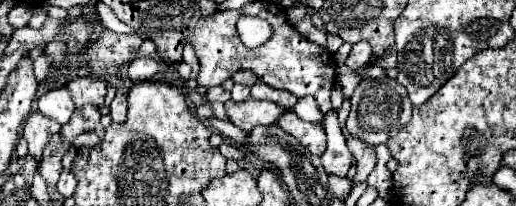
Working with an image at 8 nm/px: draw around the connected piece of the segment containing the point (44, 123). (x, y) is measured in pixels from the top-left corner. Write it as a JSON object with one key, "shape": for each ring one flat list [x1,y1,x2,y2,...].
{"shape":[[40,110,32,112,26,122,24,122,24,128,22,128,22,136,26,138,28,142,28,150,30,154,34,154,34,158,40,162,40,154,46,146,46,142,50,140,52,134,60,132,60,124,58,122,52,122,52,118,44,118,44,114,40,114]]}

